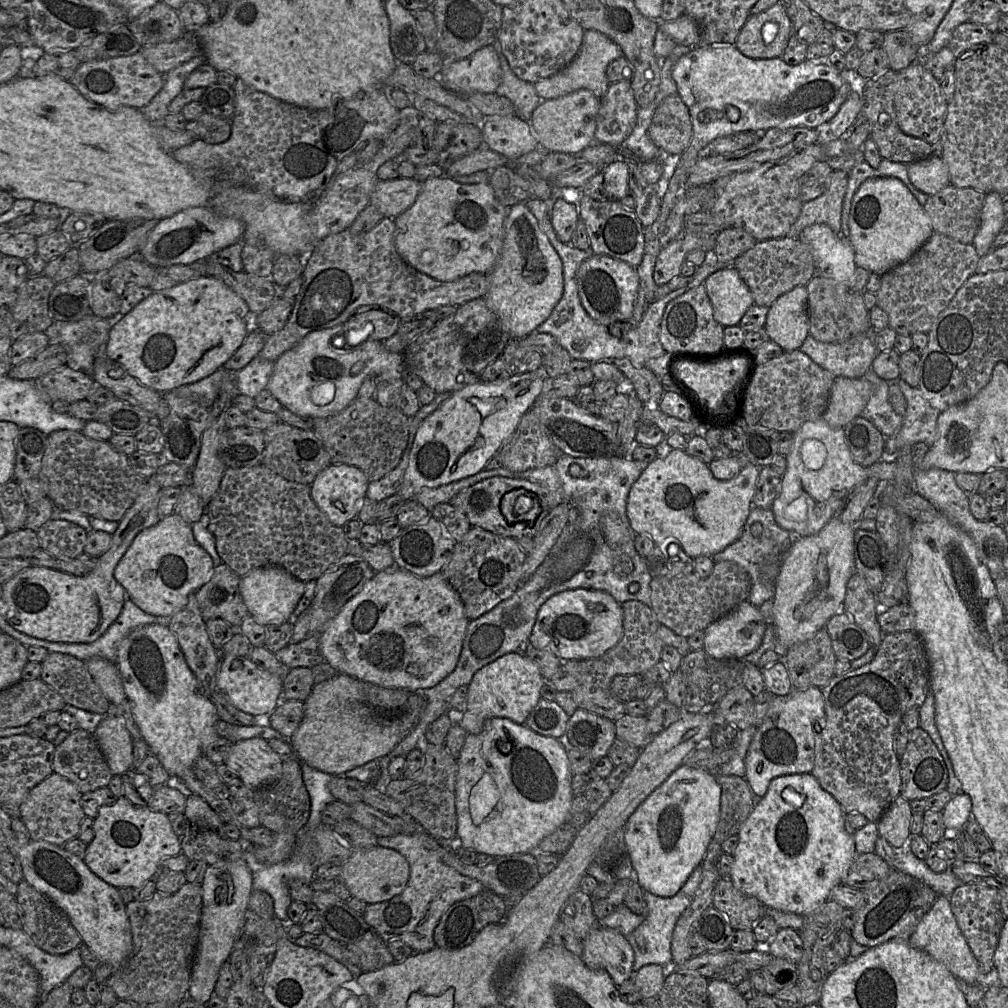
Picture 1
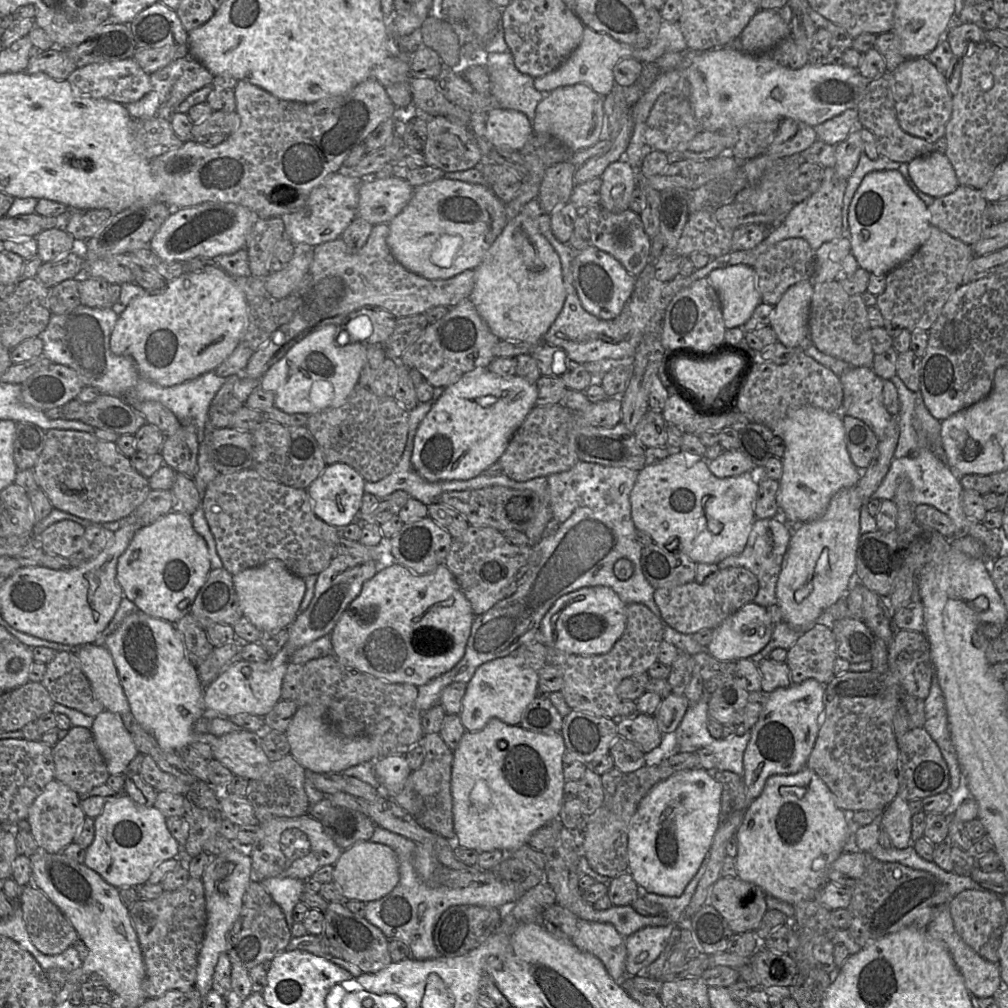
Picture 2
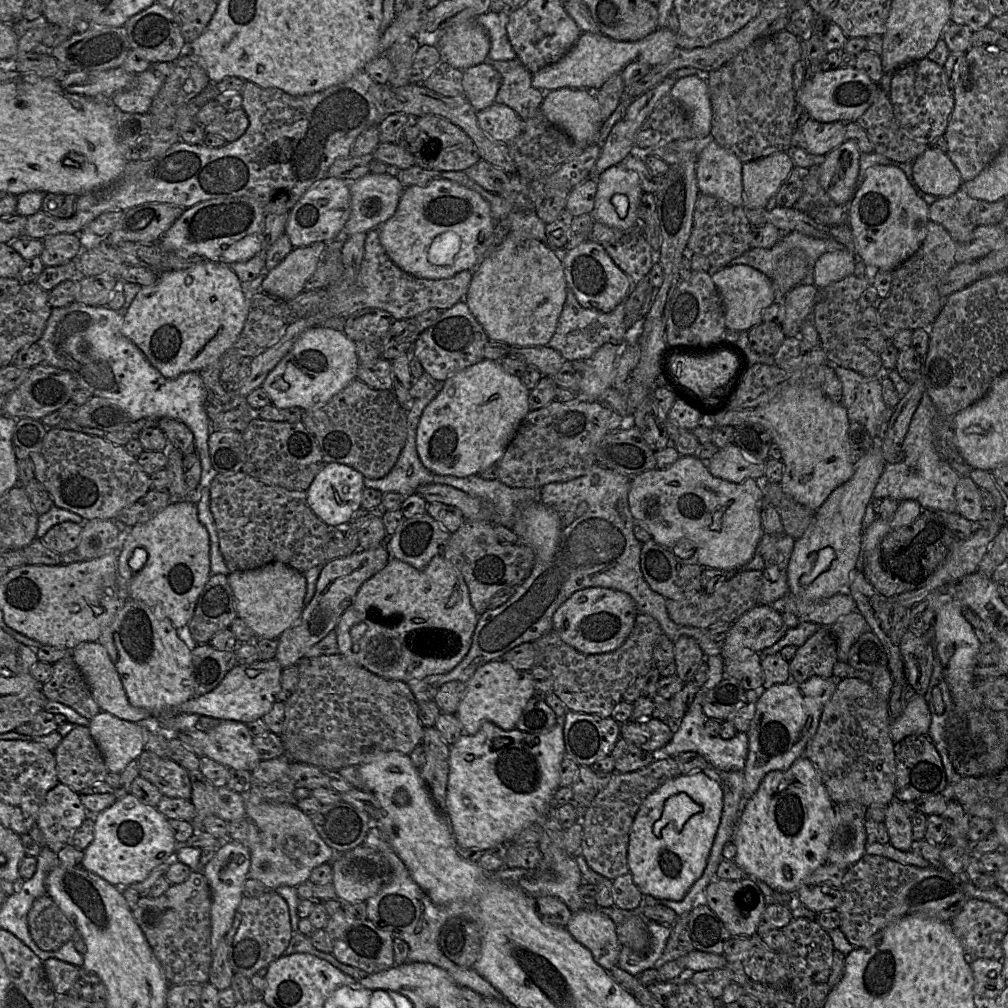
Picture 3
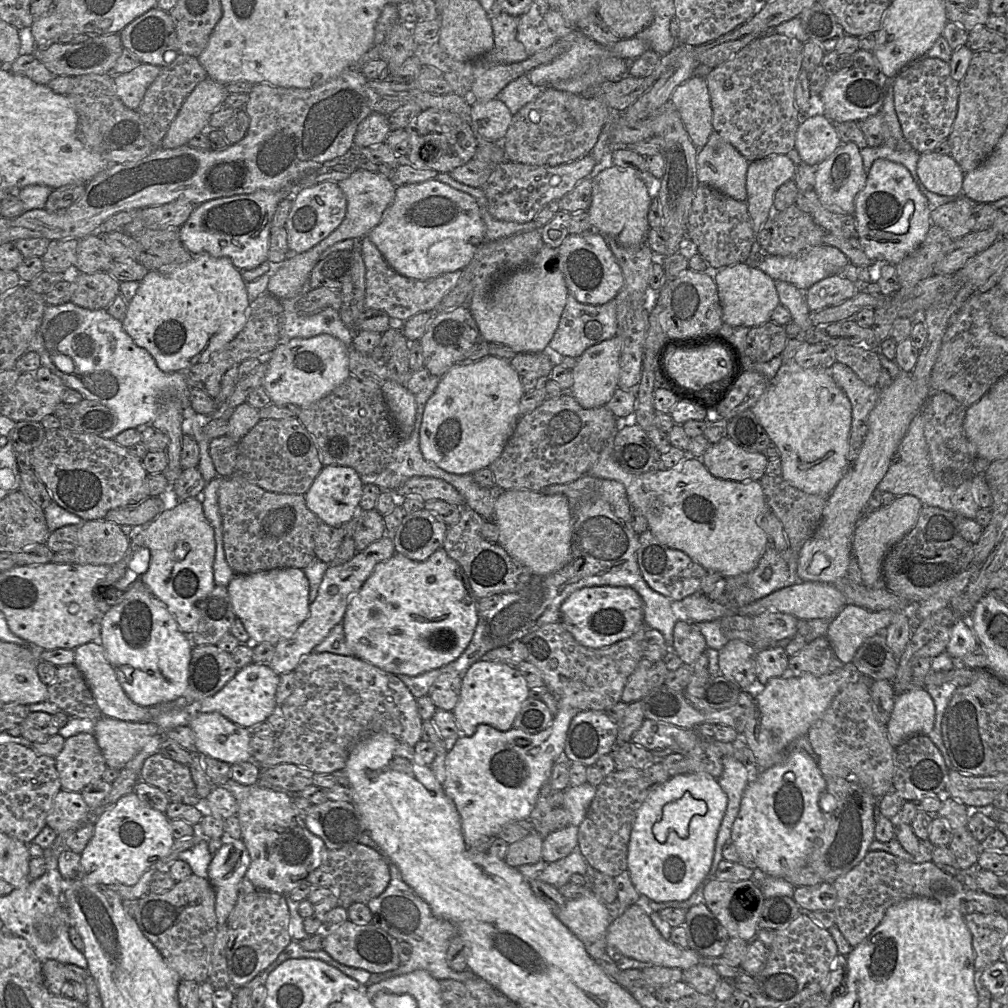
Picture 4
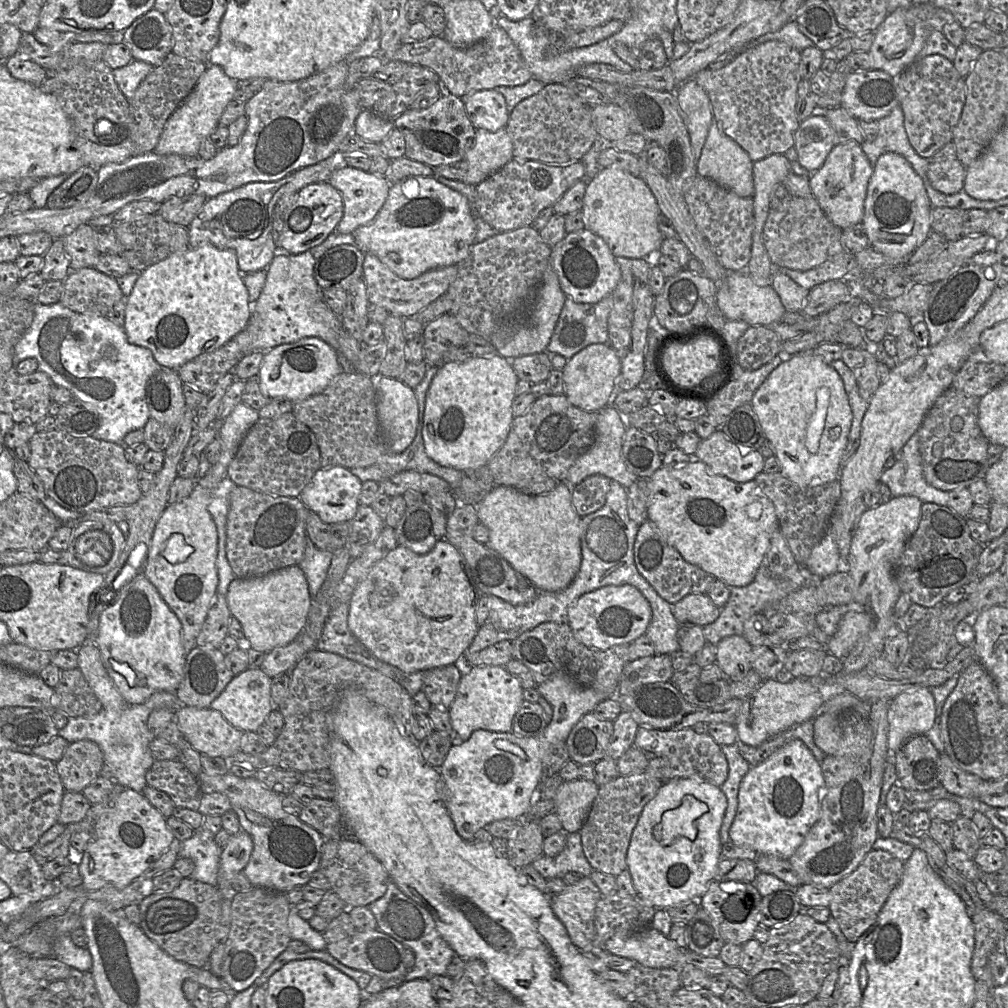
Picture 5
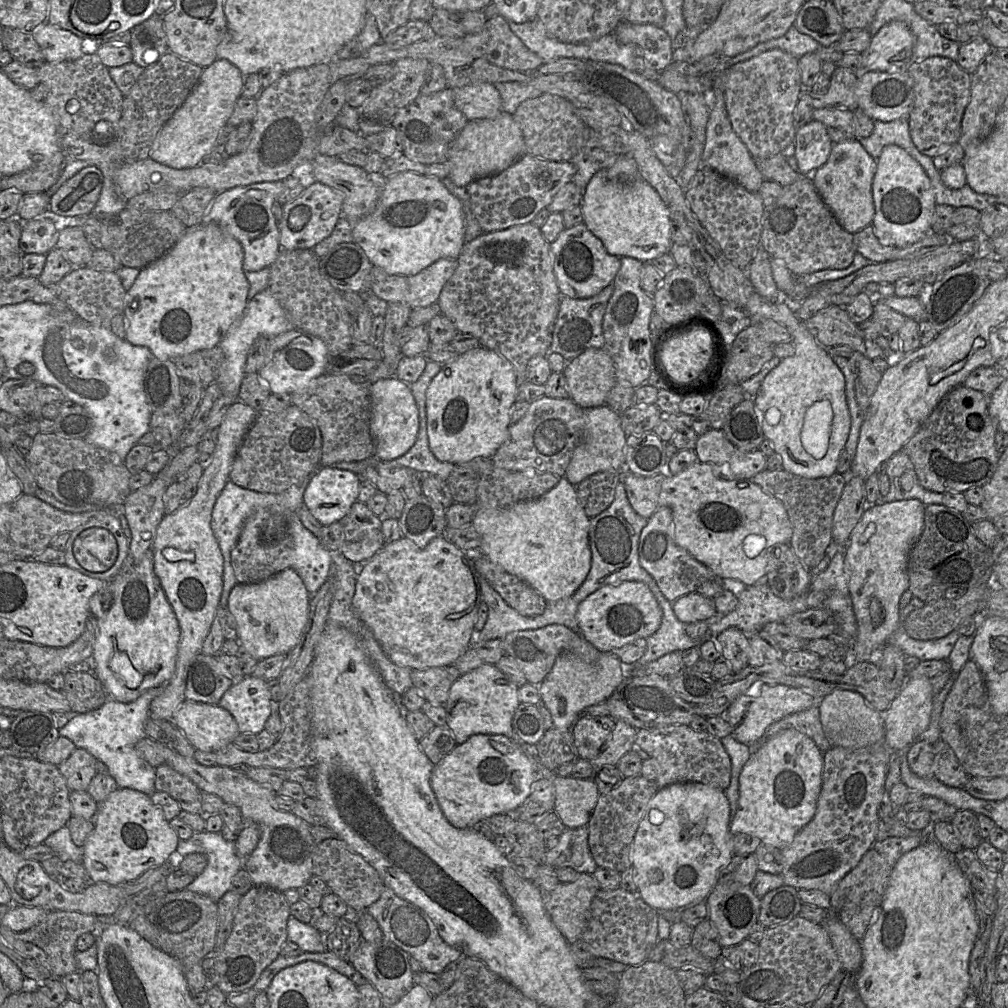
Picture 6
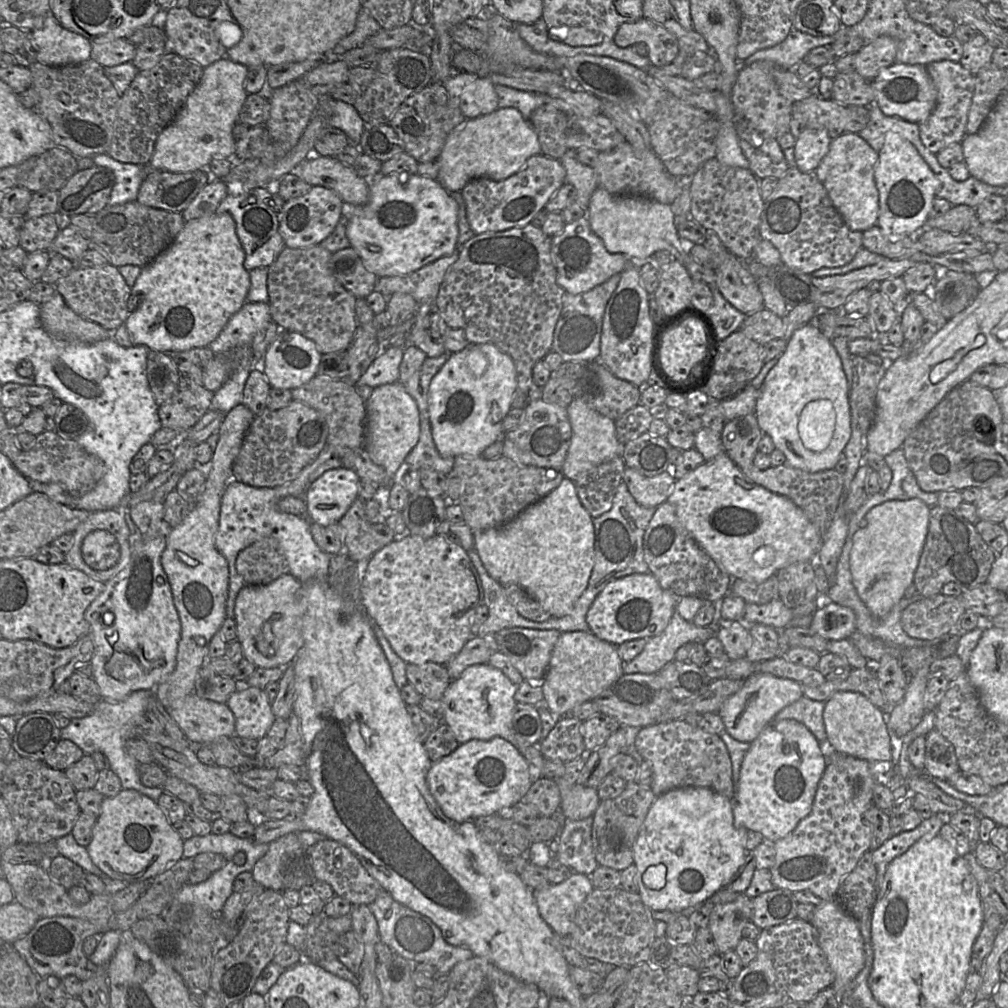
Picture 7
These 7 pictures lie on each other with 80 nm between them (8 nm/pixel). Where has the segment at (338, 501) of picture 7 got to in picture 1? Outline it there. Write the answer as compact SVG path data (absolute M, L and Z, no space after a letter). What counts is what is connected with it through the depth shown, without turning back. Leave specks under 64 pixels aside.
M330 464L310 485L310 495L328 520L339 527L357 518L369 480L357 467Z

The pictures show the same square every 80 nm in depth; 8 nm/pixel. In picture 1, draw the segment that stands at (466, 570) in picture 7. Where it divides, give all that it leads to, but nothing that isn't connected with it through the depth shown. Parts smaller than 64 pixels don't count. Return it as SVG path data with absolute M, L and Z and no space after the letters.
M395 566L375 573L342 607L319 634L319 646L325 661L340 674L414 692L433 687L455 669L468 623L462 600L442 571L420 577Z

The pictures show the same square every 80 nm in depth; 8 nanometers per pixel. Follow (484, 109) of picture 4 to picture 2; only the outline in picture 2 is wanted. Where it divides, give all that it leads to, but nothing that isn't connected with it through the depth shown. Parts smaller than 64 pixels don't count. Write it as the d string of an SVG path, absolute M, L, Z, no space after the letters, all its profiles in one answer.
M495 107L485 115L485 138L501 149L520 151L532 135L532 124L516 110Z

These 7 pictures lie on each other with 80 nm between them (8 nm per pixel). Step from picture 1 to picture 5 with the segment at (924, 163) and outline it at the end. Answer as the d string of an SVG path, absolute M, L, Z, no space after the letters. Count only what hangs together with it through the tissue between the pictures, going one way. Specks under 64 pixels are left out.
M958 159L930 162L927 177L930 184L937 191L944 194L959 192L965 181L966 168Z

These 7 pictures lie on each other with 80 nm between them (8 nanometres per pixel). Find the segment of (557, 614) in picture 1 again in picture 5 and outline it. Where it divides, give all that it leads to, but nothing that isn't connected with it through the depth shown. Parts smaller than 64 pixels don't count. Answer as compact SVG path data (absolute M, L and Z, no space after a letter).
M609 585L583 594L568 608L568 625L575 638L591 649L606 650L629 644L646 633L652 609L648 600L634 586Z

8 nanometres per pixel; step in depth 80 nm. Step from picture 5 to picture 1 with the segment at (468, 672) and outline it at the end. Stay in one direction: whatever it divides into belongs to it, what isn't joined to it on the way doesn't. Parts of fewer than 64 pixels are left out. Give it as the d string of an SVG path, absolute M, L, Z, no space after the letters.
M523 652L501 656L474 674L468 685L466 707L460 715L454 716L454 720L470 734L480 733L491 718L507 718L517 724L524 724L541 699L543 684L544 678L538 666Z

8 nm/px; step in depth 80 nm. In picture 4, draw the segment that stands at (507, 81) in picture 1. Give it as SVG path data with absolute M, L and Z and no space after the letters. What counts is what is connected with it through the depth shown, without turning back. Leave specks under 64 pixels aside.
M523 74L507 84L496 98L504 102L514 115L527 103L537 98L544 89L545 86L532 84L528 74Z

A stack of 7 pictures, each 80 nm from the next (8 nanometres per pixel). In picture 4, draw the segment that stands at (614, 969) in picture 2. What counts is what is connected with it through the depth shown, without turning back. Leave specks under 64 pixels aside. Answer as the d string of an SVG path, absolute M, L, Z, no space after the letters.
M593 890L578 899L566 900L557 918L584 944L594 960L610 951L606 935L614 917Z

